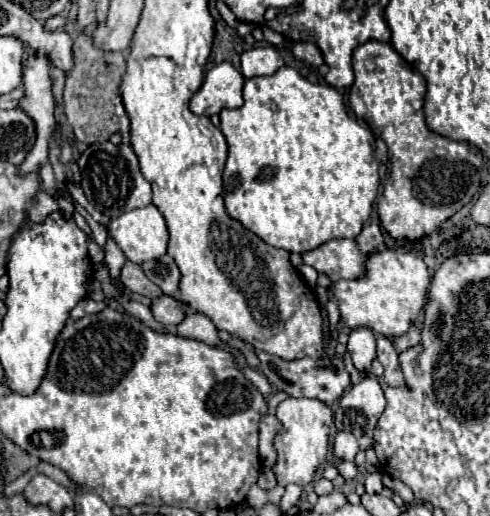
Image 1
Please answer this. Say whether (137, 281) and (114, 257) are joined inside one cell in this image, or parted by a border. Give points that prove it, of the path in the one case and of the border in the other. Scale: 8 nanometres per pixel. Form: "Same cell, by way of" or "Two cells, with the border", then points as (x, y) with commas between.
Two cells, with the border (115, 280), (120, 276), (120, 271), (122, 270), (122, 265), (124, 264), (125, 258)

